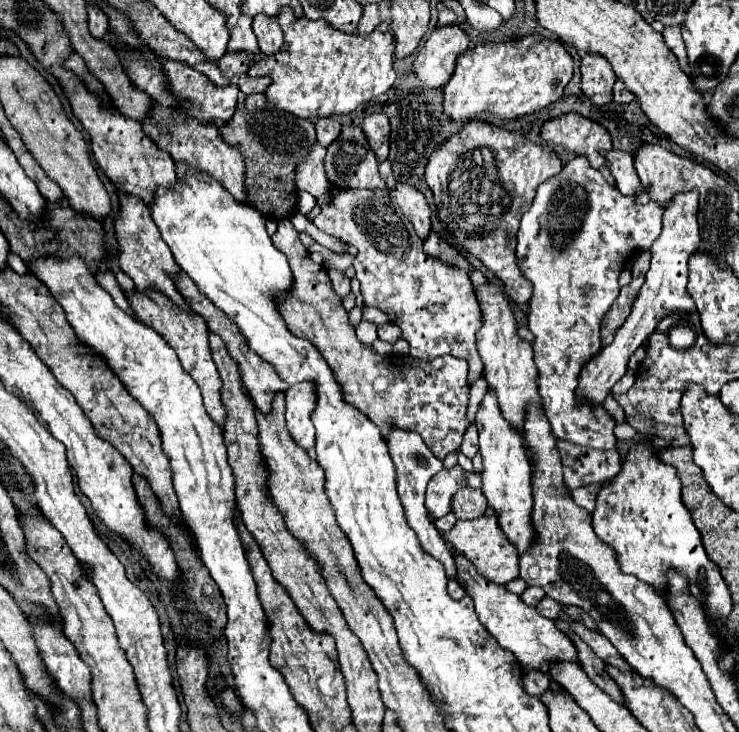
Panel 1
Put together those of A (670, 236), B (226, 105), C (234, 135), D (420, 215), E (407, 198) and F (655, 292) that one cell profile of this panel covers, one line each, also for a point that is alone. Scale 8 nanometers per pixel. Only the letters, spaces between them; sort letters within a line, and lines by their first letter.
A F
B
C
D E

